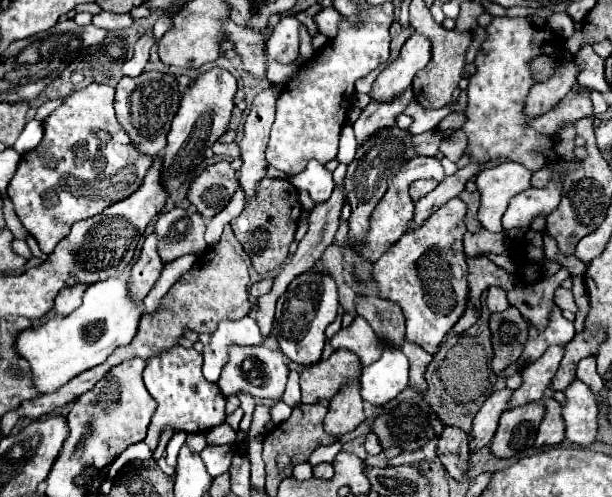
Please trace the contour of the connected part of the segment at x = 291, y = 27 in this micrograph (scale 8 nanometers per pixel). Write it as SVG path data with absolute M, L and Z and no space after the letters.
M282 16L280 22L274 26L270 40L266 42L268 60L278 60L290 64L298 58L298 44L300 44L300 22L292 16Z

